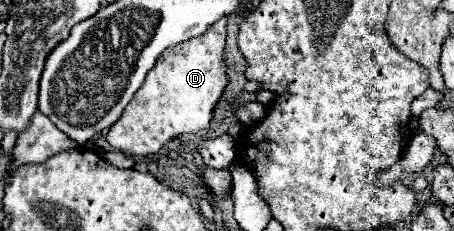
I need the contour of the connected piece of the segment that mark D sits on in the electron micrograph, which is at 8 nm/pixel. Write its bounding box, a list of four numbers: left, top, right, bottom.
[107,20,229,156]

